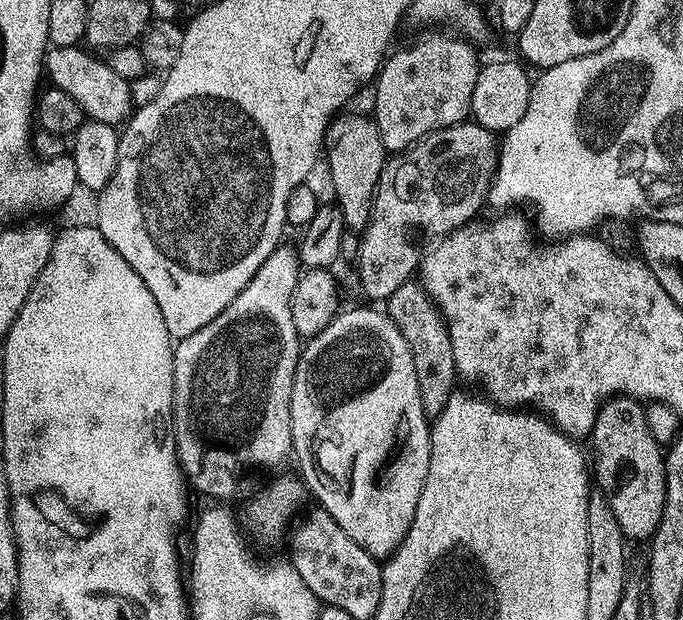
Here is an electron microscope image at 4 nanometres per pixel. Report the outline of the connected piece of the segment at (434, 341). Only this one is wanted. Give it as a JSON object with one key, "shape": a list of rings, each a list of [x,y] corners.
{"shape":[[[416,282],[398,286],[398,290],[394,290],[394,294],[388,296],[386,315],[402,334],[412,355],[414,374],[417,378],[418,394],[422,400],[424,415],[428,418],[435,418],[446,406],[448,397],[453,395],[454,388],[452,386],[458,382],[454,358],[450,350],[447,325],[440,313],[437,312],[435,304],[429,299],[428,293]]]}

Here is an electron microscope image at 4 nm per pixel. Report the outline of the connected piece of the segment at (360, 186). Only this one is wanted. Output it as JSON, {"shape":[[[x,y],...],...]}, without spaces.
{"shape":[[[343,116],[333,120],[328,129],[328,172],[332,175],[332,188],[336,191],[334,204],[342,210],[345,229],[349,233],[360,234],[372,216],[372,199],[376,197],[376,187],[386,163],[386,153],[375,119]]]}

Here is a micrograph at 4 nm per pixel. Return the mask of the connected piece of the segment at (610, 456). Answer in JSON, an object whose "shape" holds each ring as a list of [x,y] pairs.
{"shape":[[[613,398],[601,404],[596,421],[590,433],[592,448],[596,451],[595,487],[604,495],[620,533],[629,541],[647,541],[656,533],[662,518],[662,506],[666,502],[666,474],[664,473],[664,452],[662,446],[650,434],[645,409],[631,398]]]}

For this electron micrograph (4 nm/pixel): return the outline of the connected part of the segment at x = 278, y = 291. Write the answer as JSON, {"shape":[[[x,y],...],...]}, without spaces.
{"shape":[[[277,246],[246,286],[202,330],[183,337],[172,353],[176,454],[187,483],[204,496],[228,496],[232,479],[251,464],[280,464],[292,452],[290,398],[302,338],[294,330],[292,295],[302,265],[297,249]]]}

